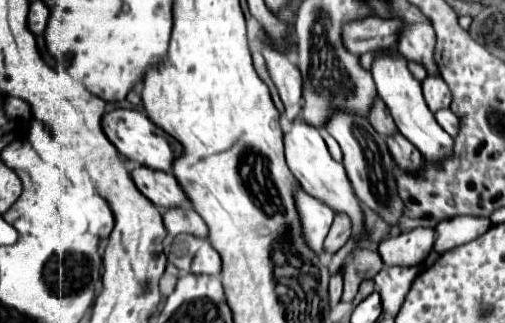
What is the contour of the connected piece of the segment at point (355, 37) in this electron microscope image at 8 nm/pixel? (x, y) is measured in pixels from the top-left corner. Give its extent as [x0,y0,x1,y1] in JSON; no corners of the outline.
[343,18,401,56]

